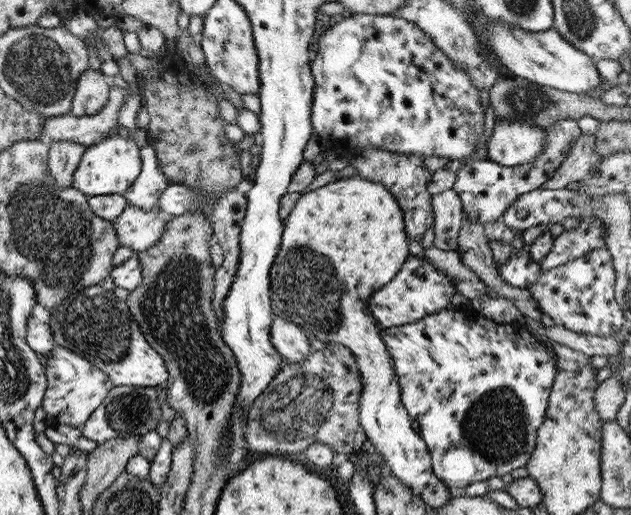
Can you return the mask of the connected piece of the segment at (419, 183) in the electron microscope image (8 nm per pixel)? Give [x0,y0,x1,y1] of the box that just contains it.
[349,149,433,240]

